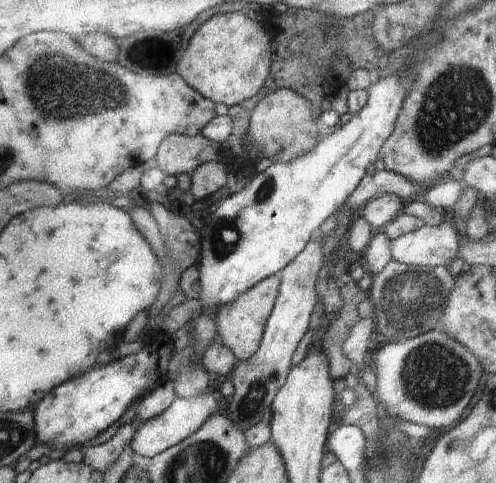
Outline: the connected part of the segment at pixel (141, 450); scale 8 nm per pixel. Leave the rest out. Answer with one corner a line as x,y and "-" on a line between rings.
208,392
198,396
198,398
182,398
177,396
164,412
144,421
142,427
137,430
134,441
131,444
134,454
152,458
164,452
164,450
172,448
172,446
188,438
190,434
194,434
200,428
202,422
205,422
206,418
210,418
212,414
219,412
218,410
219,404
216,393

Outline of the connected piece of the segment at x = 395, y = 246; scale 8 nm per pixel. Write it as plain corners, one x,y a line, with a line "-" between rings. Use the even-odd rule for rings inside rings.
447,215
438,226
422,225
414,232
391,239
393,260
408,266
449,268
460,248
460,232

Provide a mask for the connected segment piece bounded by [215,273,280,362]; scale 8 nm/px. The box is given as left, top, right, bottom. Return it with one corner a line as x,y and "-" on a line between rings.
276,273
261,280
252,288
246,290
244,294
240,294
234,302
230,302
230,304
216,310
215,321
218,338
222,344
234,353
238,362
244,362
248,358
252,358
254,352
258,350
266,320
268,320
268,316
274,308
276,296
278,296
278,286
280,286
280,274

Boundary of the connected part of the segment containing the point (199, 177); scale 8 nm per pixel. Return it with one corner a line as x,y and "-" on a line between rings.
216,161
205,162
197,166
191,176
191,189
195,201
204,200
214,192
226,186
226,172
223,166

